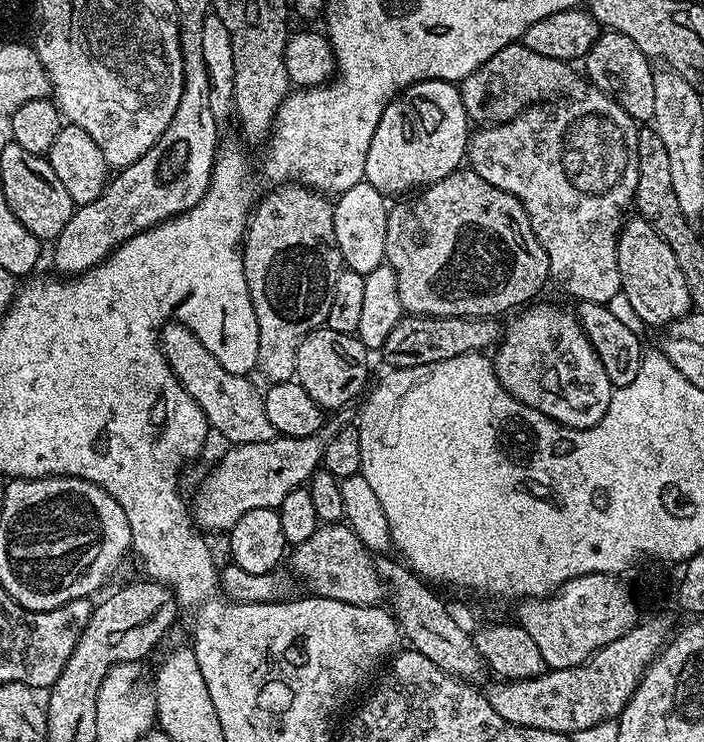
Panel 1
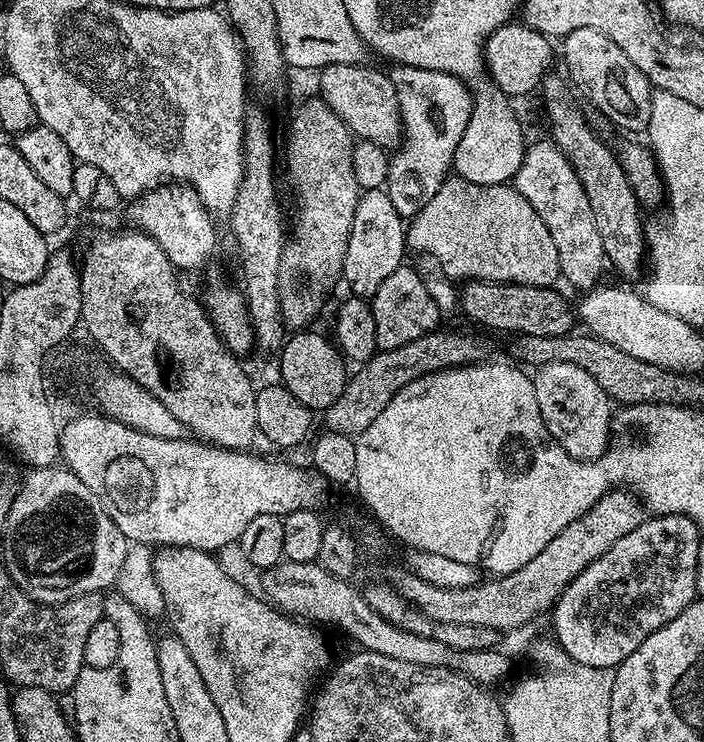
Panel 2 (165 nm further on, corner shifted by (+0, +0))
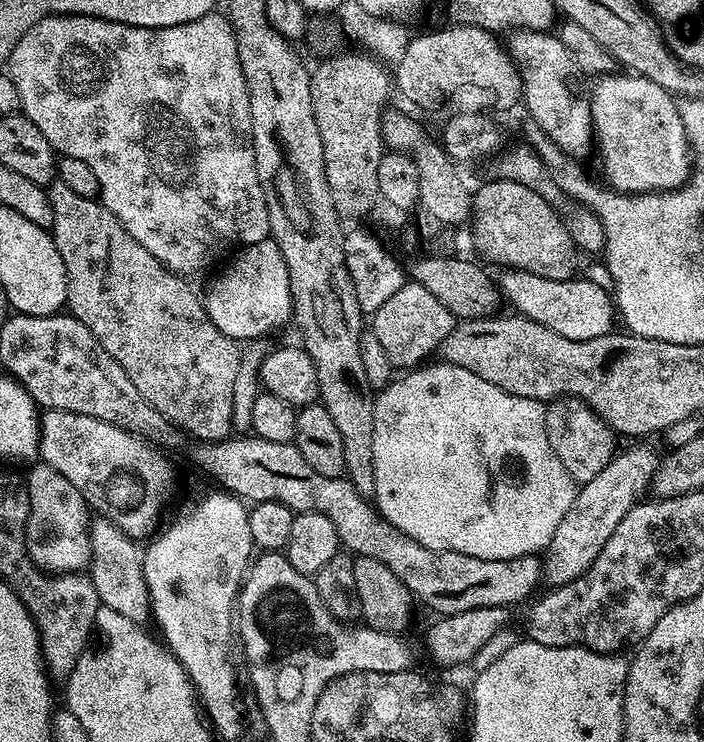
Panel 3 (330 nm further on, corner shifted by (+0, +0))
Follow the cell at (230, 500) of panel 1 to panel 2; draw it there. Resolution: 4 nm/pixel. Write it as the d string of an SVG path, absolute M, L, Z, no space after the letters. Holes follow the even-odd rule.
M437 330L422 338L414 338L414 342L406 342L406 346L398 346L394 350L377 351L365 364L359 365L349 375L348 385L342 390L338 402L323 409L324 428L329 432L337 432L343 436L357 437L402 390L402 386L410 386L418 378L431 372L441 372L447 368L463 368L466 364L479 364L485 359L484 344L476 336L468 332L444 332Z

